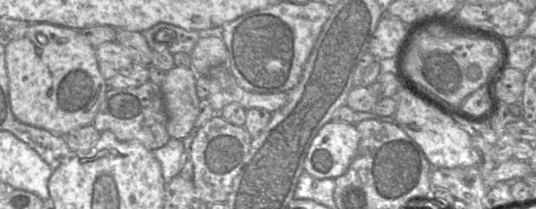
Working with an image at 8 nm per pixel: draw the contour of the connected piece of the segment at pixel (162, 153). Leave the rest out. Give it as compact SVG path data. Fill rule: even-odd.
M194 127L183 141L171 138L166 145L153 151L155 158L161 165L162 175L166 184L180 174L182 170L181 156L184 151L187 154L191 154L191 144L195 138L197 130L198 128Z

